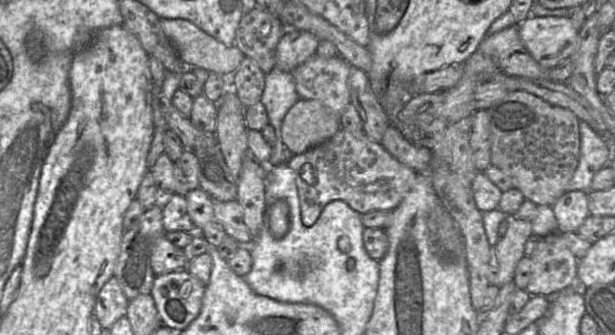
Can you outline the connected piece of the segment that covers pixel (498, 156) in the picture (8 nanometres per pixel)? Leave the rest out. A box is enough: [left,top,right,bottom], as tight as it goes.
[487,90,580,206]

